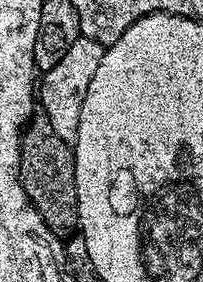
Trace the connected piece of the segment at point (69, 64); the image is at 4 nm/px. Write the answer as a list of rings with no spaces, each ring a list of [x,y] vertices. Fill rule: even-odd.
[[[79,35],[77,42],[65,50],[61,62],[53,66],[53,70],[42,73],[37,84],[37,104],[42,115],[49,118],[53,130],[66,144],[74,145],[77,130],[81,126],[81,106],[85,102],[85,94],[89,90],[89,82],[93,82],[93,74],[97,74],[97,66],[101,66],[104,45],[98,44],[93,38]]]

